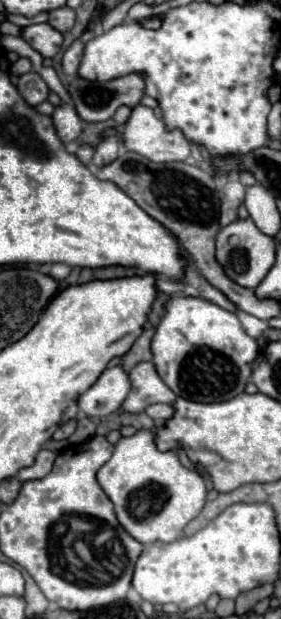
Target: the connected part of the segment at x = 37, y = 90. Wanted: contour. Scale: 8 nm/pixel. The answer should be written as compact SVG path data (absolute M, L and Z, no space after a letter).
M27 72L27 74L19 76L17 88L19 88L21 96L25 98L25 102L27 102L29 106L41 104L43 100L47 100L47 94L49 94L47 84L43 82L43 78L41 78L37 72Z

